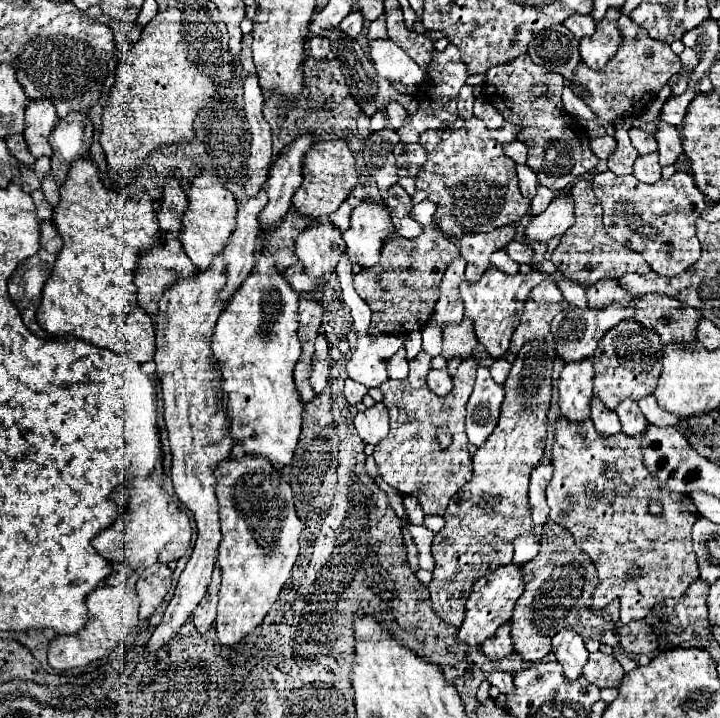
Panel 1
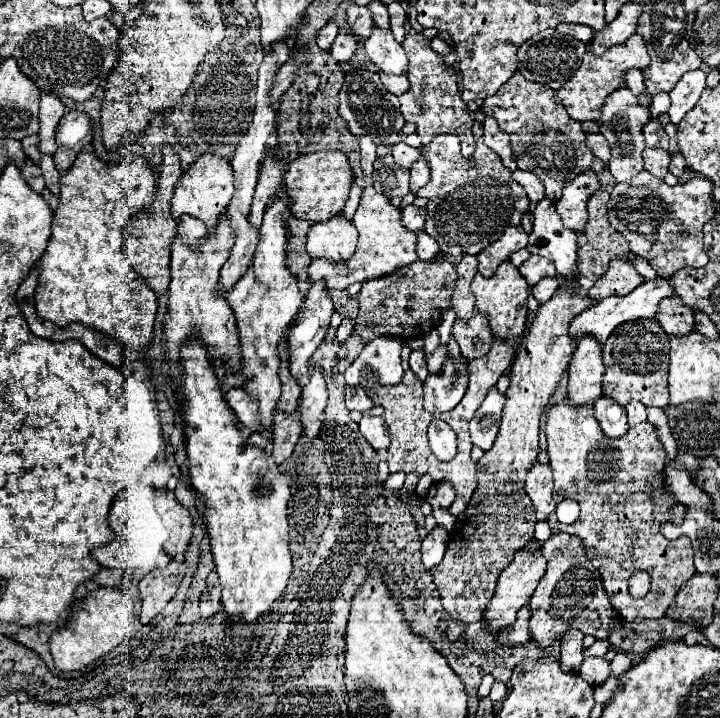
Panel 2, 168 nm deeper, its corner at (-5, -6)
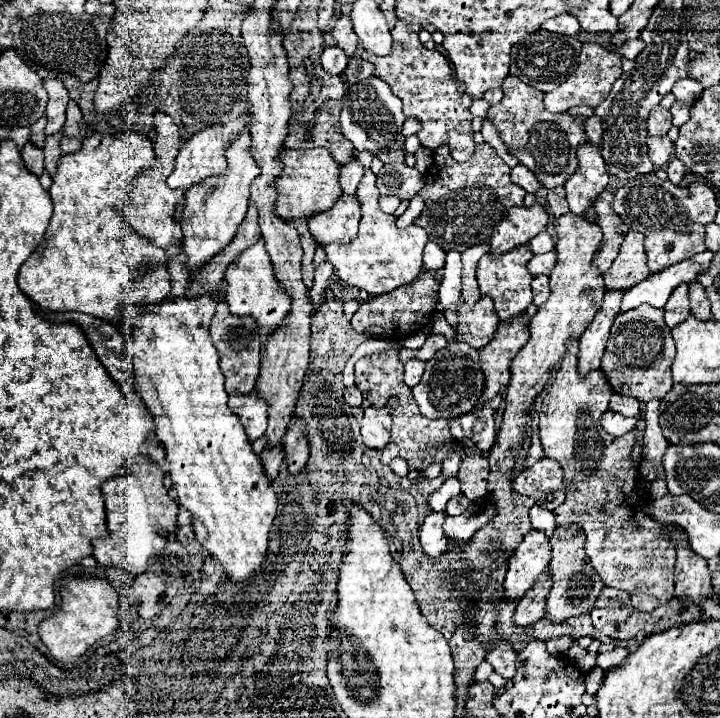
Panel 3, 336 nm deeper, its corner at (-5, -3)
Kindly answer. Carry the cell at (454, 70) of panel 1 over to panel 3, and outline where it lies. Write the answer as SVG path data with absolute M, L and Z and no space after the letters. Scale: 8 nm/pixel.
M398 21L394 27L394 49L386 57L368 55L362 53L364 59L374 63L376 71L374 77L384 79L392 93L398 95L404 101L404 115L416 117L422 121L422 129L416 133L420 143L428 149L436 149L442 143L448 143L452 147L452 157L456 161L466 161L474 153L474 139L472 139L472 113L468 111L472 105L472 99L466 93L458 91L456 79L452 77L452 67L446 61L446 57L438 51L426 49L418 39L418 29L412 25Z

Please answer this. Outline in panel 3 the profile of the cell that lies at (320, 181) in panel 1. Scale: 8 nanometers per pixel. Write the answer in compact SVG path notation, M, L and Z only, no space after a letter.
M324 147L292 151L284 149L280 153L280 161L284 163L284 171L276 181L278 201L276 201L276 215L282 219L296 219L296 217L310 217L322 211L328 211L336 199L342 195L340 187L340 165Z

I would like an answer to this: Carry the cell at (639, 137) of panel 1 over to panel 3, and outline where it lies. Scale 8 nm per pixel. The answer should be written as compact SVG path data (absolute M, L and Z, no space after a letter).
M656 105L652 111L650 111L650 117L648 117L648 133L650 135L666 135L668 129L672 127L670 123L670 111L664 109L662 105Z

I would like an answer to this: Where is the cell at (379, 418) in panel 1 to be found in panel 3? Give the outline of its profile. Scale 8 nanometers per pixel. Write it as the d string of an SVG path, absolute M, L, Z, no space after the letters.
M368 407L364 411L360 429L364 445L370 449L382 449L390 441L390 429L388 429L388 411Z

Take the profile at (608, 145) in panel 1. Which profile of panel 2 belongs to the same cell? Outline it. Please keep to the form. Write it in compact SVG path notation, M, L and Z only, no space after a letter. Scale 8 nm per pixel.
M588 134L586 136L586 144L588 144L588 148L602 160L602 162L608 162L608 158L610 158L610 148L608 148L608 142L606 142L606 138L602 136L602 134Z

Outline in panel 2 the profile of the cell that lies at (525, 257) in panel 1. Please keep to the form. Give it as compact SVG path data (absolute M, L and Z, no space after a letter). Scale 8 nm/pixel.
M532 254L532 256L520 266L520 274L528 280L530 286L534 286L534 284L536 284L540 278L544 278L544 276L554 278L554 276L556 276L556 268L554 268L554 262L552 262L552 260Z

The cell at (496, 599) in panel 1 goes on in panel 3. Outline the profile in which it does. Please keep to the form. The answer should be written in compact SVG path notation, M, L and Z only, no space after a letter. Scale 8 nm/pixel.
M532 529L510 557L506 579L502 585L506 599L518 601L524 595L524 591L528 591L532 583L536 583L540 573L544 573L548 563L550 541L542 531Z

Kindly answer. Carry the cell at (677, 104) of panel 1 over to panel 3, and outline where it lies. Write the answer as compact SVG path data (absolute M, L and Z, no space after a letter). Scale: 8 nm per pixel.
M684 77L684 79L676 81L676 85L672 87L672 95L682 105L694 105L696 99L702 95L702 91L704 91L702 83L692 77Z

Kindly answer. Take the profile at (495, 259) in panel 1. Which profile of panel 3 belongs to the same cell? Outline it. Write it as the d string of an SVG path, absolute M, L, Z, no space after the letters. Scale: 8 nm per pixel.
M542 231L538 237L534 237L534 239L528 243L528 247L532 249L534 255L536 255L536 253L546 253L546 251L552 251L552 249L554 249L554 239L550 237L548 231Z

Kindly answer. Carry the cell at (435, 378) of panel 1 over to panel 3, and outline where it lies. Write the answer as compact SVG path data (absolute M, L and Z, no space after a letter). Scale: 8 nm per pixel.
M452 341L448 343L448 347L440 349L426 363L422 381L412 389L414 399L420 407L420 413L426 415L428 419L456 417L456 415L468 413L472 405L478 401L478 397L482 395L482 391L484 391L484 375L480 369L478 351L460 341Z

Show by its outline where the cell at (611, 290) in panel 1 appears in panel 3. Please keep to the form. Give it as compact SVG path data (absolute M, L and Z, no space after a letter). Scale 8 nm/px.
M628 231L626 233L616 261L604 273L606 289L626 291L628 287L634 287L638 281L642 281L650 275L642 241L644 241L644 237L638 231Z

